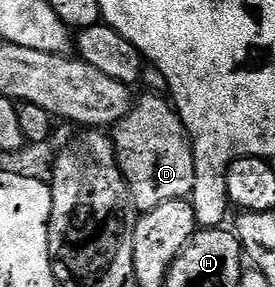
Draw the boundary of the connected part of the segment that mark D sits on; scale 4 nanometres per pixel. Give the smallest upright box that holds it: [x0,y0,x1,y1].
[110,97,194,214]

